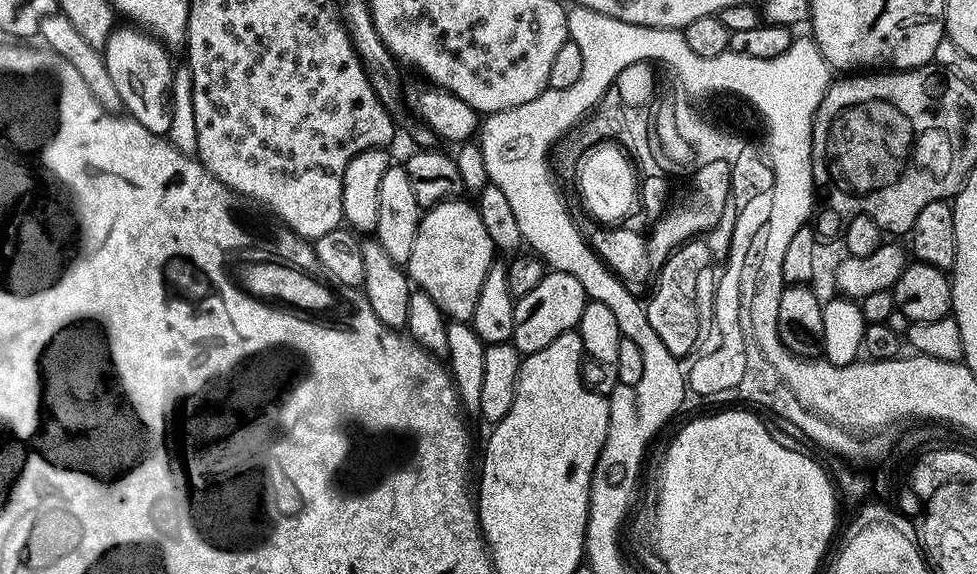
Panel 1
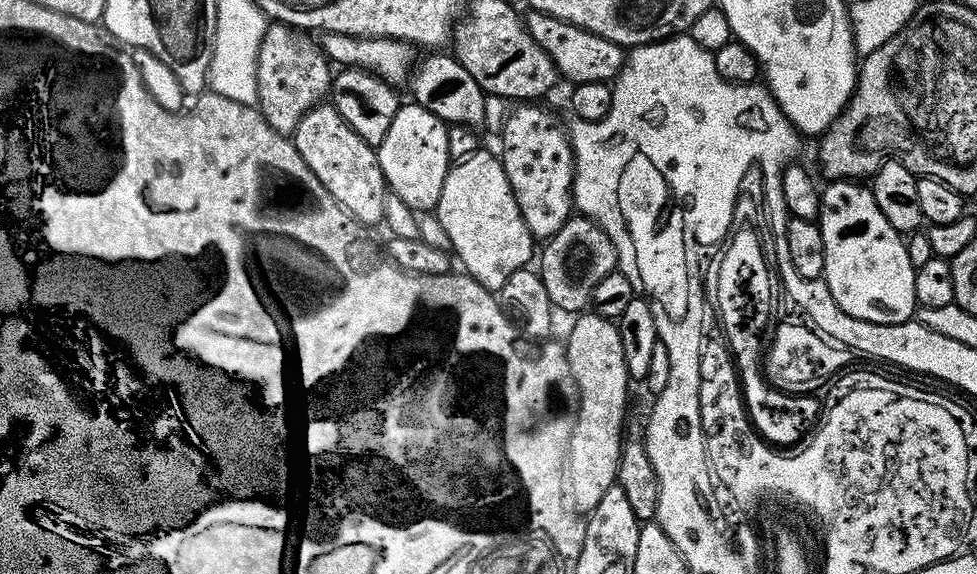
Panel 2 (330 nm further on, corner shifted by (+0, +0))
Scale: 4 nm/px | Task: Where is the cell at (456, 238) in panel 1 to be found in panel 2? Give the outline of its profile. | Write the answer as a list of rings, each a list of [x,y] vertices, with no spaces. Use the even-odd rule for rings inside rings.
[[[478,150],[470,154],[470,158],[453,163],[449,167],[448,177],[442,186],[442,194],[436,203],[434,215],[438,222],[442,222],[442,230],[449,238],[455,259],[459,263],[460,260],[464,263],[463,271],[473,276],[483,288],[496,294],[502,286],[506,286],[506,278],[510,278],[514,270],[527,268],[533,263],[534,237],[522,218],[522,210],[518,210],[518,202],[510,190],[510,182],[506,178],[506,170],[500,165],[499,155],[495,151],[484,151]]]

